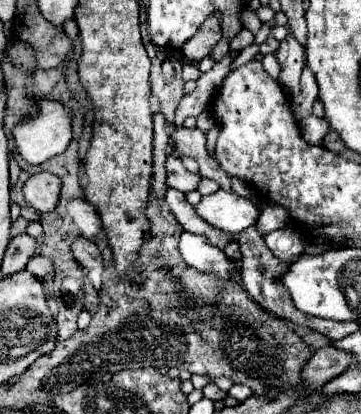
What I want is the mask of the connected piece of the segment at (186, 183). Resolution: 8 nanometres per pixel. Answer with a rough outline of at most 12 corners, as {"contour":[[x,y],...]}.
{"contour":[[167,155],[167,185],[197,189],[199,175],[187,173],[179,157]]}

